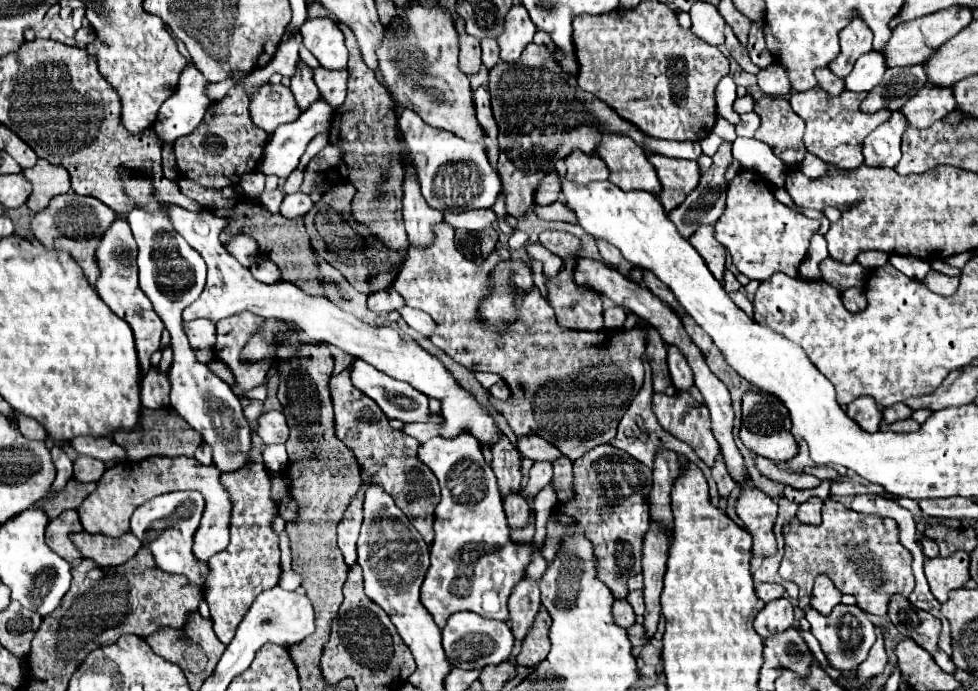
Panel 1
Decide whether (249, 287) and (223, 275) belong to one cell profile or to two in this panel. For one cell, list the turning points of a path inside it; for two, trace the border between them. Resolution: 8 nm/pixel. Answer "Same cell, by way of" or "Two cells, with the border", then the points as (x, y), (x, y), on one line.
Same cell, by way of (236, 284)

